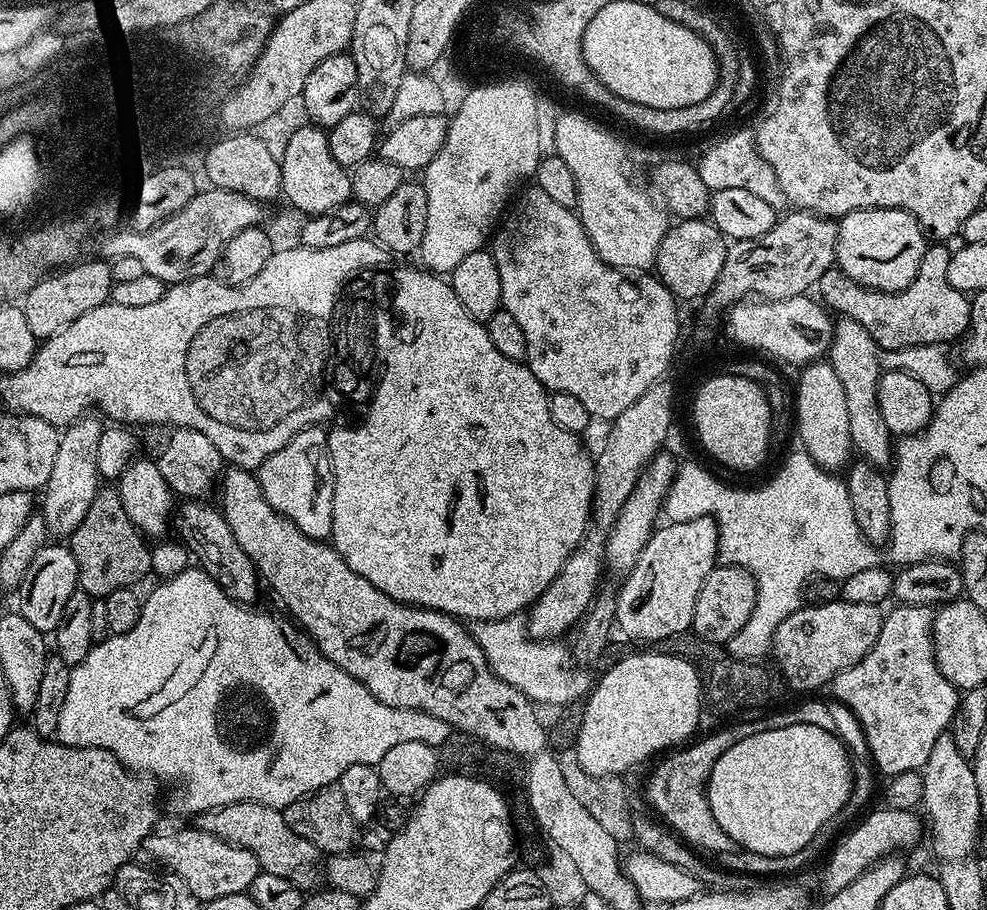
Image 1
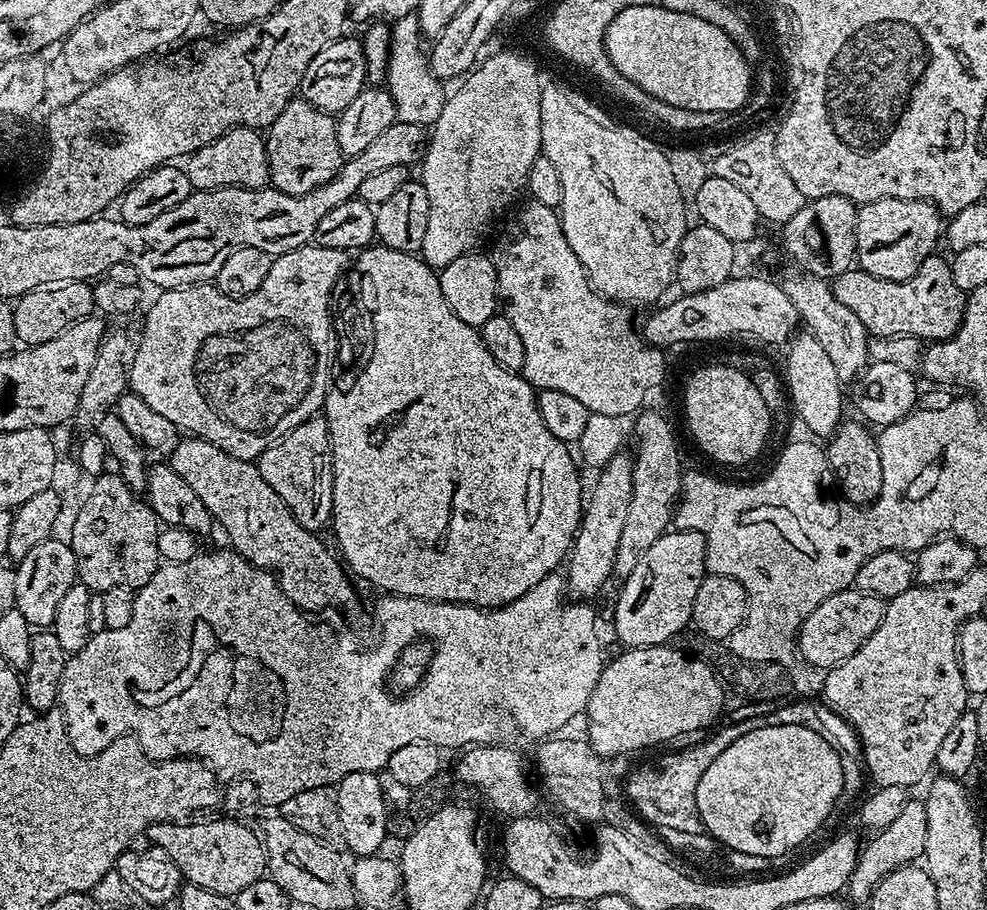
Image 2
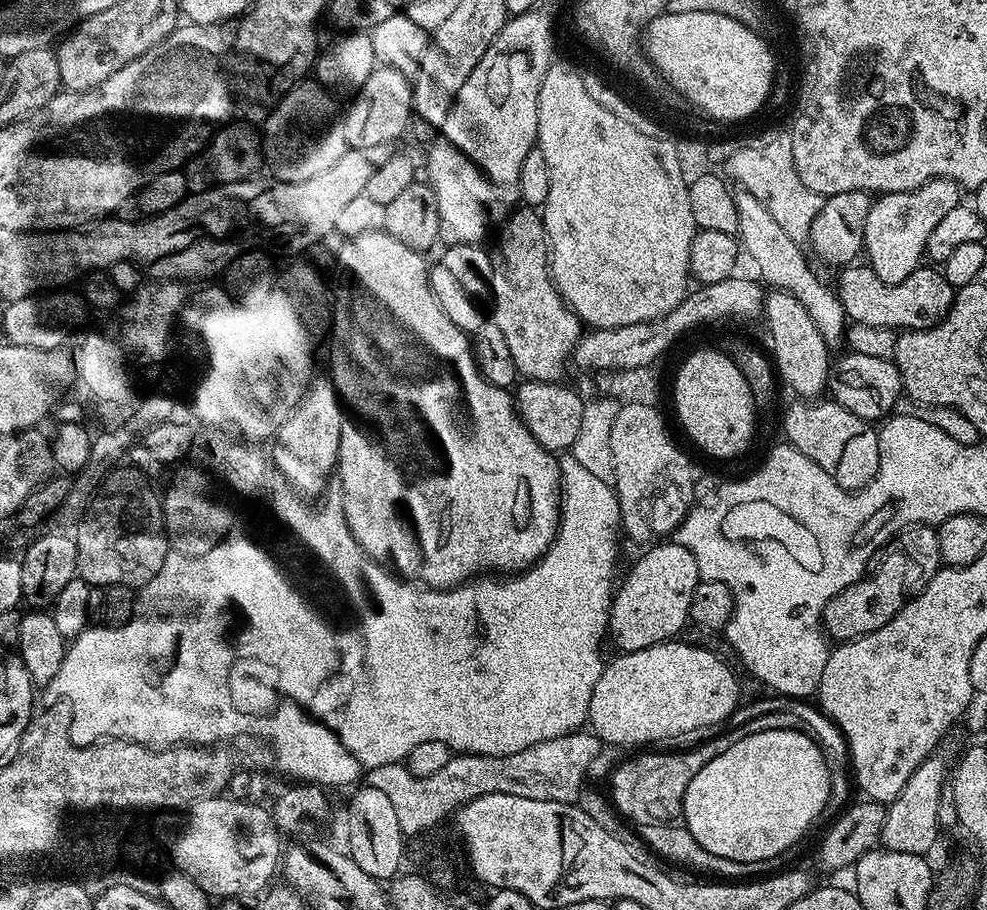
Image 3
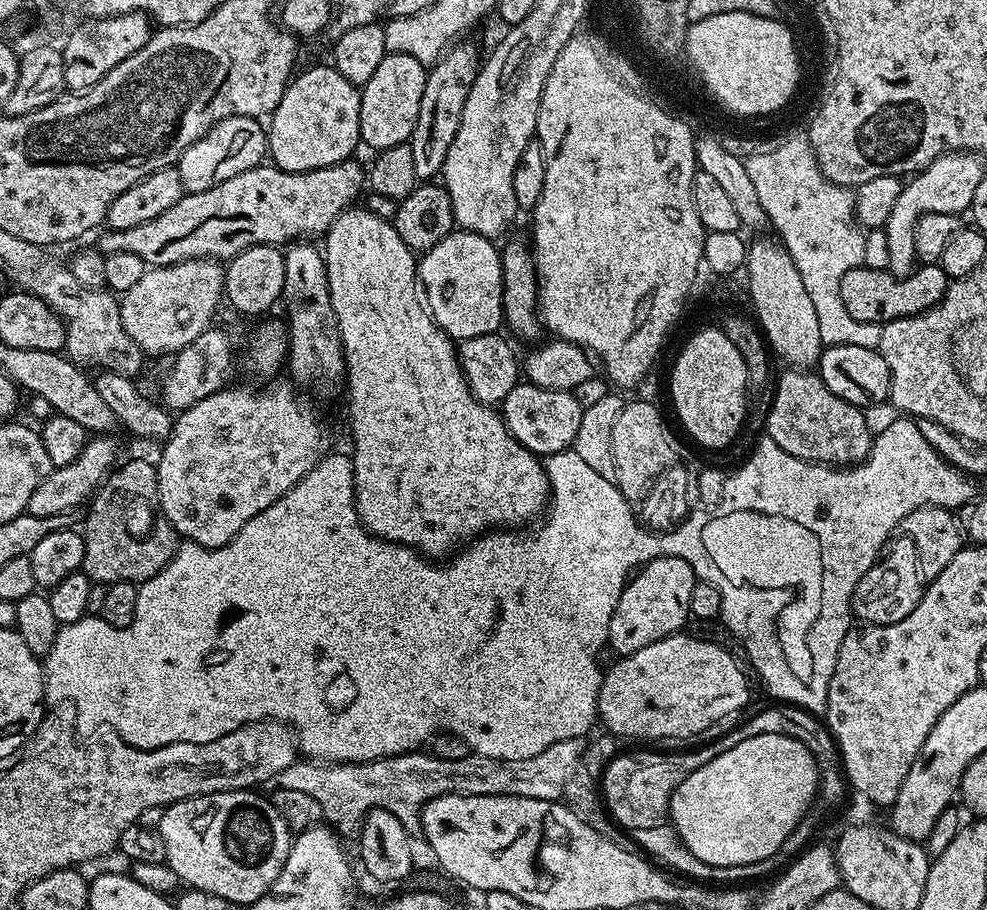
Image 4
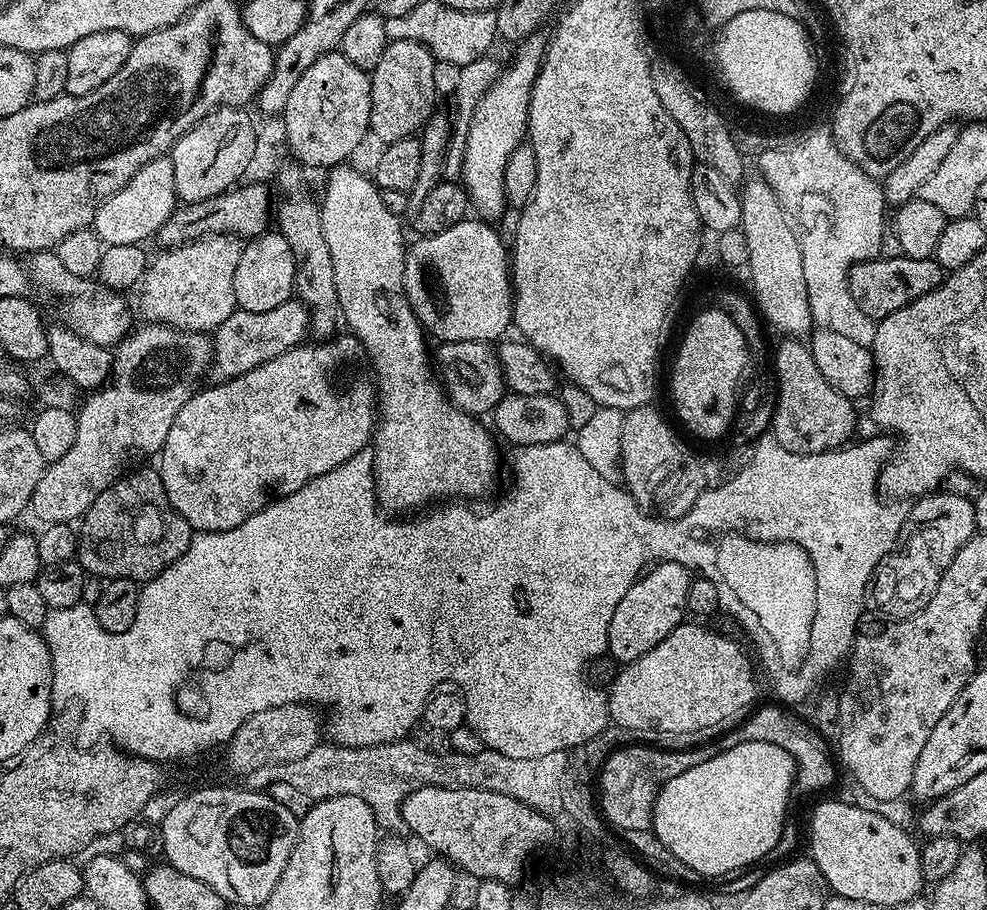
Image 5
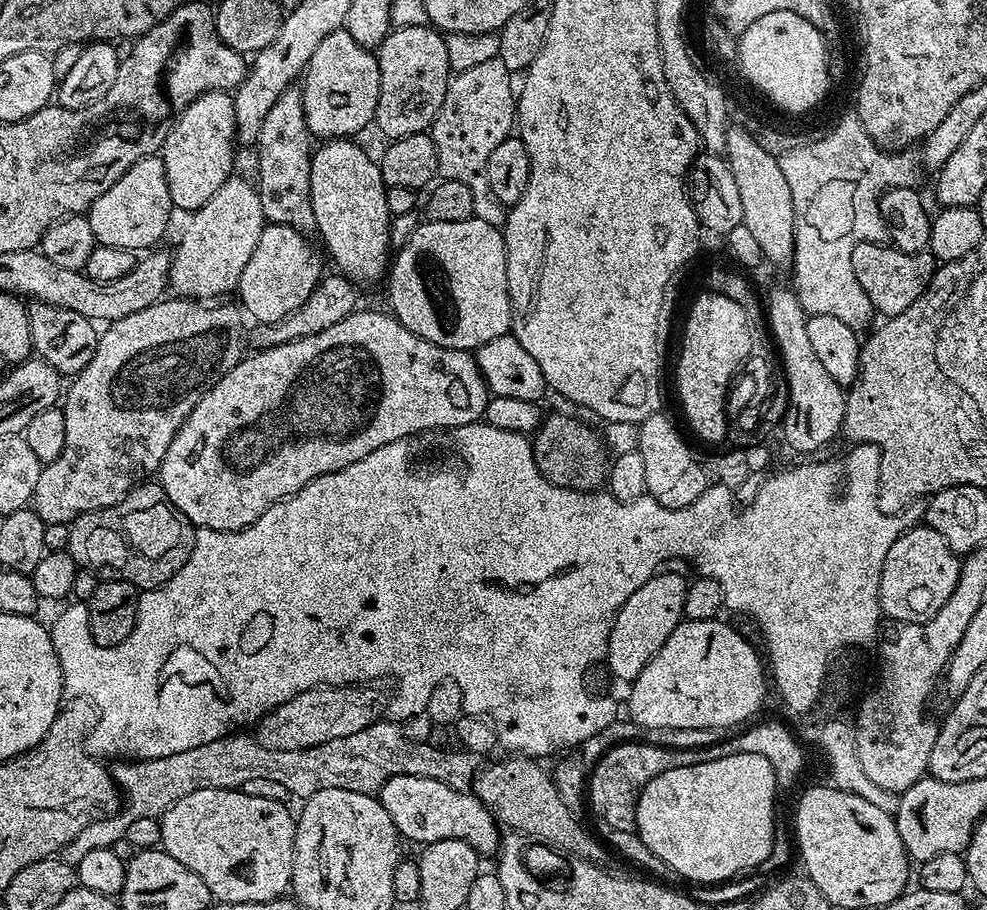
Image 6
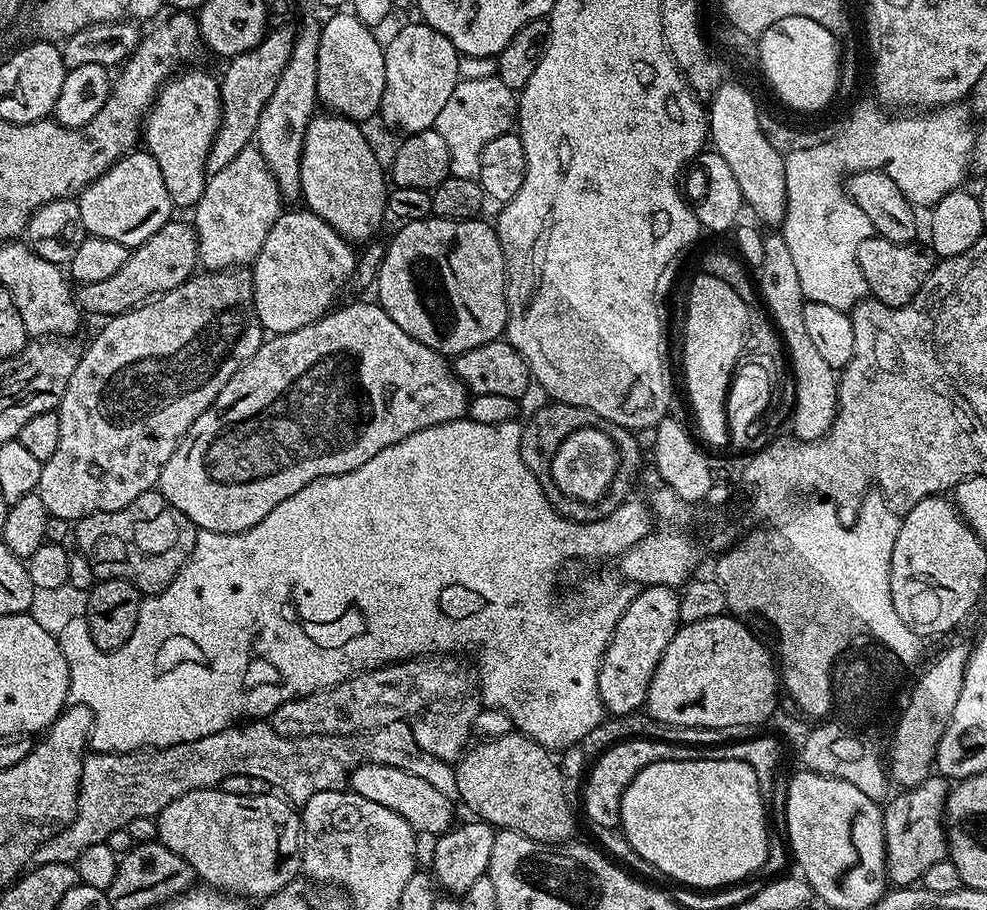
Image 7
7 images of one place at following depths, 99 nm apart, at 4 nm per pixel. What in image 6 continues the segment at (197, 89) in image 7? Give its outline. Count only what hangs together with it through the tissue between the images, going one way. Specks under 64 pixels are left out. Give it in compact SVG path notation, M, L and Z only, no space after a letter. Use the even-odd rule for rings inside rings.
M207 92L194 98L194 102L190 102L190 106L186 106L186 110L182 110L176 117L162 149L166 182L173 209L180 211L181 208L185 214L191 214L198 211L206 202L210 202L210 198L214 198L217 190L233 175L232 159L235 158L236 151L238 145L232 96L228 92Z

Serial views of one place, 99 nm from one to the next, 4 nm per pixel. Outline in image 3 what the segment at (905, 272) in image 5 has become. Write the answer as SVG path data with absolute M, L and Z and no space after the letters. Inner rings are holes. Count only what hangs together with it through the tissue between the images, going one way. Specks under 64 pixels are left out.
M871 266L856 267L841 267L840 277L837 278L836 284L834 283L834 291L842 302L844 315L853 325L893 330L932 328L952 309L954 295L952 283L944 277L943 271L935 267L915 268L909 276L897 284L882 282Z

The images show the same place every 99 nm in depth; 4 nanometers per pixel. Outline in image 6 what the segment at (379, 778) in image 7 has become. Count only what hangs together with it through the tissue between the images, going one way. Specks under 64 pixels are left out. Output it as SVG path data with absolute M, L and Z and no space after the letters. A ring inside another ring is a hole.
M395 776L380 788L378 799L386 814L390 814L396 831L405 841L413 840L417 846L439 840L461 840L484 858L501 847L501 825L492 811L471 791L451 788L446 786L446 782L438 782L434 778Z

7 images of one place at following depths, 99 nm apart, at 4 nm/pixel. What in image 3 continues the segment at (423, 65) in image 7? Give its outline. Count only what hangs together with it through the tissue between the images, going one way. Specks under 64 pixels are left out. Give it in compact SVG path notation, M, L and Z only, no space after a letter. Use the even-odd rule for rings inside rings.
M378 66L366 78L366 82L360 91L351 97L352 105L343 113L344 129L348 139L349 148L361 148L362 146L382 146L383 144L395 145L396 139L408 128L408 123L413 123L414 113L412 111L412 87L413 81L407 71L391 66Z

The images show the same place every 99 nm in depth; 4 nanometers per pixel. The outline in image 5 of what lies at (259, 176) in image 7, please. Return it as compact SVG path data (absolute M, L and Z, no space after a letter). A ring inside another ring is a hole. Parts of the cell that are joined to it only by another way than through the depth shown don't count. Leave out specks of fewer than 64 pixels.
M227 234L200 236L176 248L161 251L160 257L149 263L144 279L138 285L140 312L145 321L154 324L168 324L186 332L211 333L237 309L234 298L234 270L238 270L241 245Z

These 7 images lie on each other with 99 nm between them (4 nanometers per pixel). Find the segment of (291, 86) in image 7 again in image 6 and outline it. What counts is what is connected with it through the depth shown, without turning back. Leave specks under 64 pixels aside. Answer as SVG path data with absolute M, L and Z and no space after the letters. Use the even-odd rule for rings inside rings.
M293 86L270 106L262 122L262 134L254 146L256 176L254 183L260 193L265 221L278 226L290 226L305 234L316 232L314 202L310 202L310 166L314 151L314 137L306 126L302 91Z

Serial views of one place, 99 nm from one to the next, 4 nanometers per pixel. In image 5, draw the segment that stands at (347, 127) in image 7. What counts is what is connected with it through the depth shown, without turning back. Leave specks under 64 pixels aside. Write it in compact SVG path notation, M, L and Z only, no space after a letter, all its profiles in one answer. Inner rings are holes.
M337 166L327 173L324 197L321 195L318 203L322 214L322 234L326 234L326 246L330 246L330 259L334 262L334 286L340 303L340 316L343 323L344 320L348 323L347 331L364 348L365 357L369 361L372 359L370 368L378 393L379 420L370 441L376 502L385 513L412 514L437 502L475 501L475 496L484 496L495 486L500 468L502 472L502 456L500 460L496 453L493 433L488 433L477 417L455 408L441 381L434 375L430 348L428 352L424 345L426 333L404 296L406 240L404 244L401 217L386 210L380 189L371 175L364 173L363 176L358 169L348 167Z

